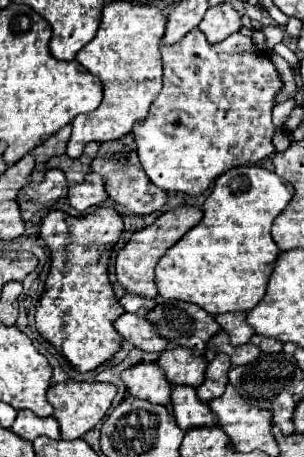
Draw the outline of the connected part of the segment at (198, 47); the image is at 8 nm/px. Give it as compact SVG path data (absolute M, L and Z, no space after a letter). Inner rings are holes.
M191 30L183 40L171 46L161 46L163 56L163 88L149 108L145 122L135 128L137 152L149 180L173 192L189 196L203 194L215 178L241 164L255 164L273 154L271 138L275 124L271 122L275 98L281 92L281 78L267 52L259 50L251 38L235 32L219 44L209 44L201 30Z

